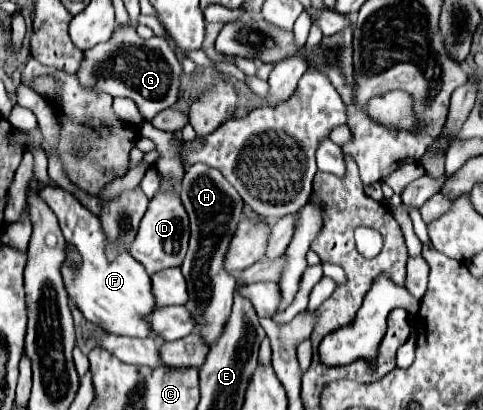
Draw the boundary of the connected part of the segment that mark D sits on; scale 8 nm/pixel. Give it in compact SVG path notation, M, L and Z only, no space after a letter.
M175 191L171 193L157 193L147 207L145 217L141 219L141 227L137 231L137 237L129 249L131 257L137 259L149 275L169 269L169 267L179 267L183 263L183 257L187 253L187 241L189 241L189 219L187 213L181 205L181 199Z

